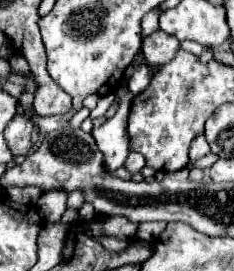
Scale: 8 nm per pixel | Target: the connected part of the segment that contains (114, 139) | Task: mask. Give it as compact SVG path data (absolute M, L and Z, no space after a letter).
M122 84L116 90L116 98L120 102L116 114L110 120L106 120L102 126L92 130L98 150L102 150L104 166L108 172L120 168L130 152L128 136L126 136L126 122L128 122L128 112L130 112L130 104L132 104L134 94L128 90L126 84Z

